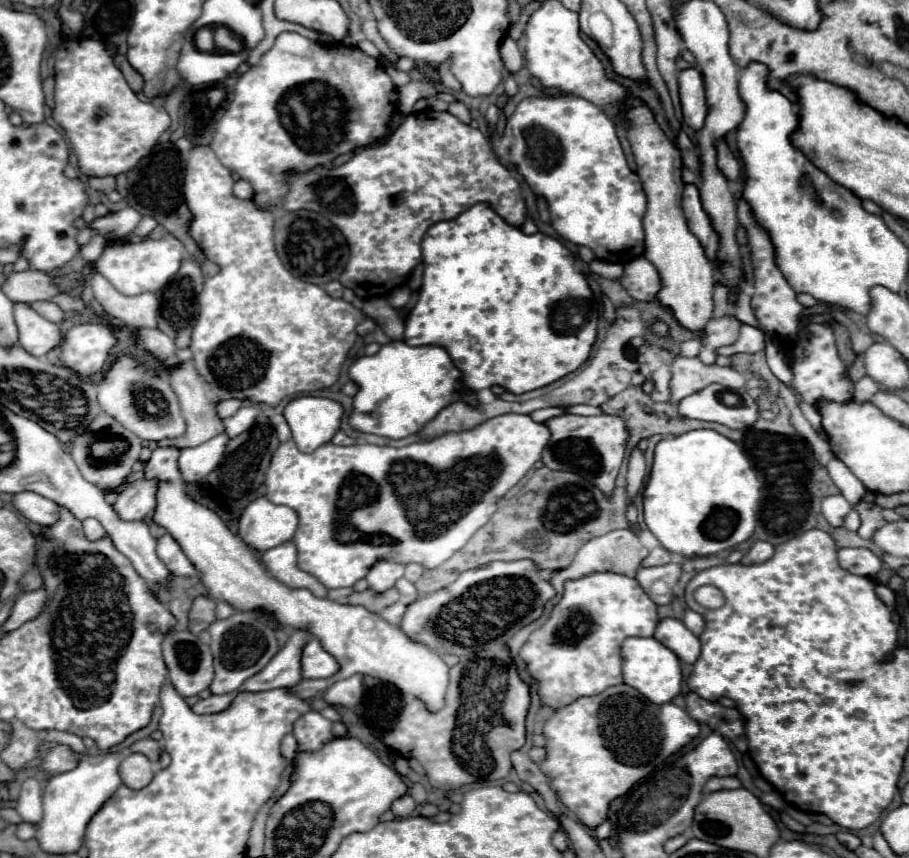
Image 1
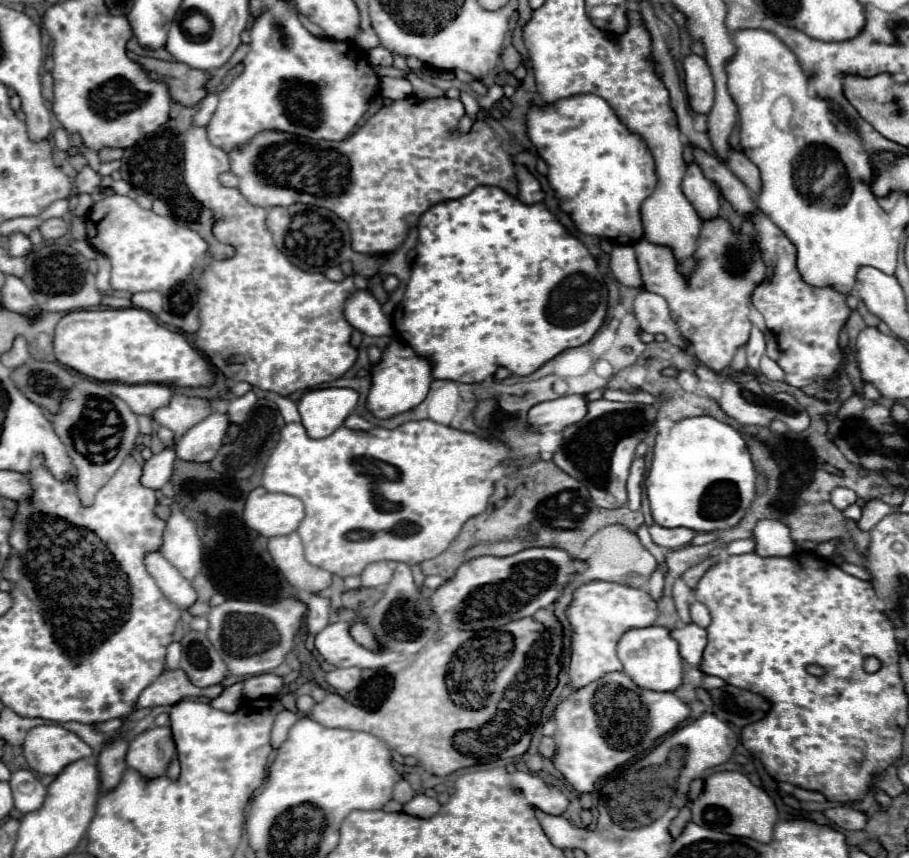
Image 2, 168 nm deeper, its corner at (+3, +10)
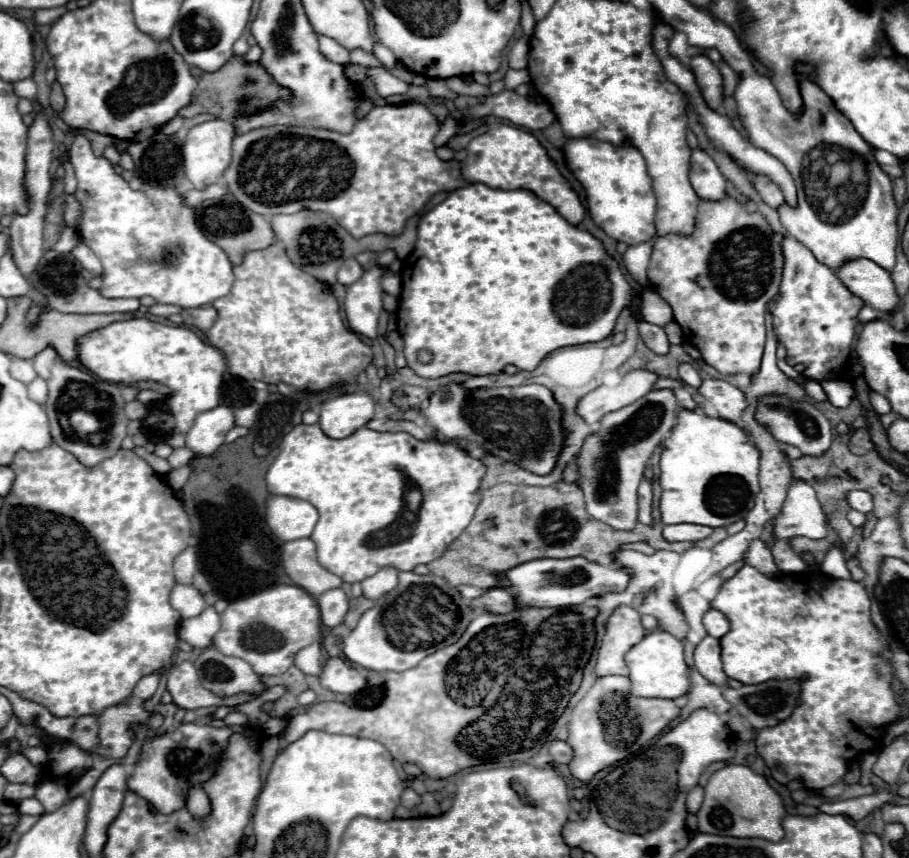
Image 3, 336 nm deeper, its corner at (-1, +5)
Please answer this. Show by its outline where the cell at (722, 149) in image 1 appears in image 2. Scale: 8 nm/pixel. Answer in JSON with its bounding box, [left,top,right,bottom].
[728,152,762,194]

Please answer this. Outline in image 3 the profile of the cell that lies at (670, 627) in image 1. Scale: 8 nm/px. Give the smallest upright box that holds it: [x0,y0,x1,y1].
[694,637,728,687]

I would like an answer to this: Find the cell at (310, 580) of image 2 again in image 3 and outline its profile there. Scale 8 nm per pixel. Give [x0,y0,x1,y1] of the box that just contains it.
[282,539,342,597]

